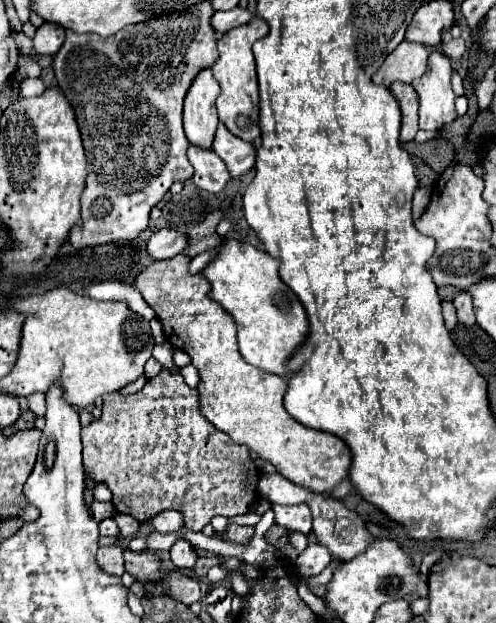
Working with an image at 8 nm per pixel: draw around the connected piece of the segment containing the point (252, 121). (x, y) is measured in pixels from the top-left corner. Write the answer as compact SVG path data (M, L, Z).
M255 18L249 24L237 26L229 32L223 34L219 40L219 60L211 68L215 80L221 86L221 94L217 98L217 110L219 110L219 120L229 128L231 134L237 138L243 138L247 142L253 142L255 138L261 136L259 130L259 88L257 88L257 72L255 72L255 58L253 58L253 42L263 38L269 32L269 24L261 18Z

